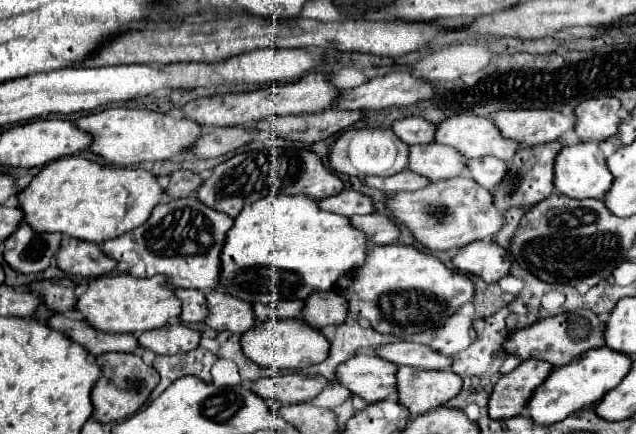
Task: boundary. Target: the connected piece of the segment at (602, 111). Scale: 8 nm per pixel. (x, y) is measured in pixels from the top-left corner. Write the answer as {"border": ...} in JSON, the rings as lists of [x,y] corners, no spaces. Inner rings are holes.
{"border":[[[588,98],[582,100],[576,110],[576,134],[580,140],[602,142],[618,132],[620,102],[616,98]]]}

